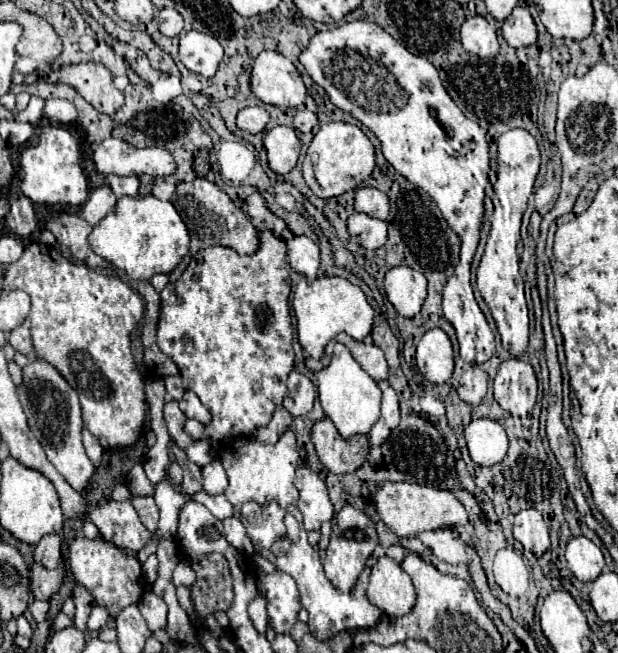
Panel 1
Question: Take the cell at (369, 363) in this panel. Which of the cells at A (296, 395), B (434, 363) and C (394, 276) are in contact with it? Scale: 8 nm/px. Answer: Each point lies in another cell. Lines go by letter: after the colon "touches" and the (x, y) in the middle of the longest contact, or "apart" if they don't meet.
A: apart
B: apart
C: apart

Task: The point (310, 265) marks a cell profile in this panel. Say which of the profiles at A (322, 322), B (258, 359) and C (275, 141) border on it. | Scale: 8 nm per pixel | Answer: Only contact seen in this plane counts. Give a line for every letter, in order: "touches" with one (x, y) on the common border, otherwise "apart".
A: touches (309, 279)
B: touches (286, 256)
C: apart

